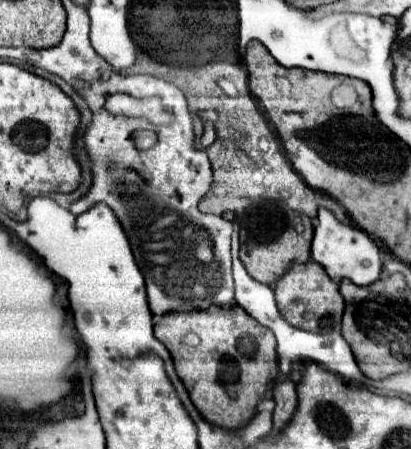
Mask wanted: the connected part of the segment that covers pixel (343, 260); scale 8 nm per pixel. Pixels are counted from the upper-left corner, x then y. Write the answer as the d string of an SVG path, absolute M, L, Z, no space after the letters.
M319 208L311 256L319 262L331 278L349 278L357 286L373 284L381 274L381 256L379 246L367 236L367 232L341 224L329 210Z

